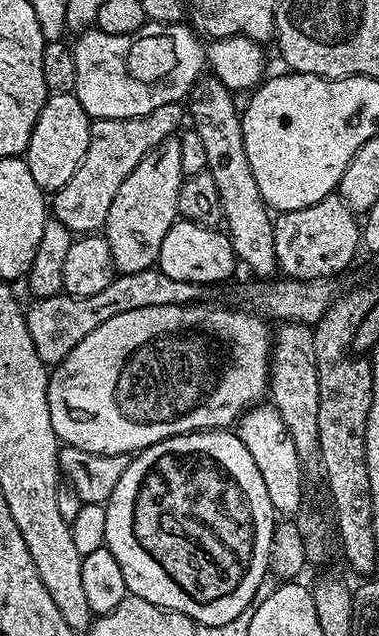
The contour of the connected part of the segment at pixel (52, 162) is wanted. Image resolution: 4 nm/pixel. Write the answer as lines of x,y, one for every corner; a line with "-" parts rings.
52,93
48,96
47,102
41,107
41,115
33,127
33,135
29,139
25,154
29,171
33,174
37,187
41,187
44,194
54,195
58,189
65,187
65,183
69,183
69,179
73,179
73,171
77,171
81,159
85,159
85,151
89,147
91,122
92,118
88,117
85,107
81,107
74,93

